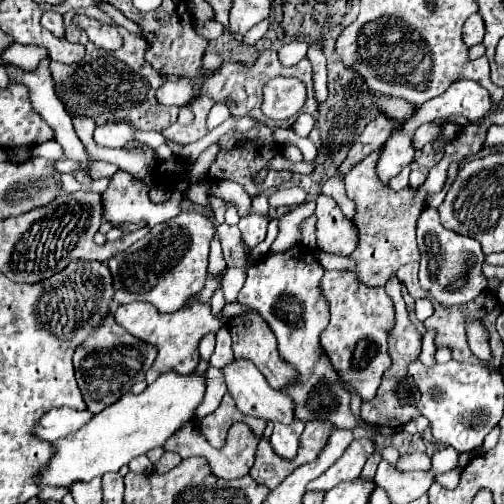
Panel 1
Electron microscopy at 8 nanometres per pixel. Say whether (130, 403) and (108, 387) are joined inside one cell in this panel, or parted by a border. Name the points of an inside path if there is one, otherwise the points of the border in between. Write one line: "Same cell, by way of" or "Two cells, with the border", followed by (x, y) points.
Two cells, with the border (94, 415), (112, 406), (121, 396), (131, 391)

